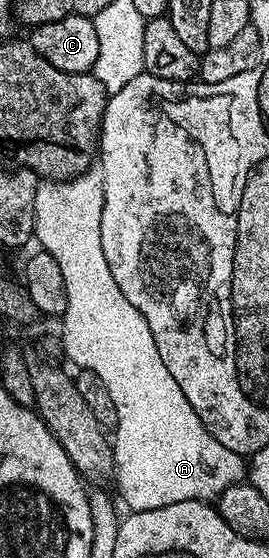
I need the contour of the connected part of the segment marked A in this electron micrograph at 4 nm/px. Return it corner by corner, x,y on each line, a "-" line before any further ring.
86,171
67,181
45,179
35,191
35,241
55,259
65,285
66,309
59,321
65,356
78,365
78,370
94,373
115,403
117,438
114,436
111,441
113,464
115,482
125,500
126,510
138,513
184,501
216,502
227,487
246,480
246,458
235,451
227,451
219,439
210,435
191,403
187,403
187,395
179,391
179,383
171,379
171,371
167,371
163,359
159,359
159,347
155,347
151,327
147,327
143,315
123,299
123,291
119,291
119,283
115,283
111,267
107,267
107,255
103,255
101,220
104,202
101,174
97,171

